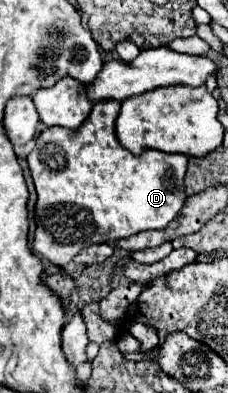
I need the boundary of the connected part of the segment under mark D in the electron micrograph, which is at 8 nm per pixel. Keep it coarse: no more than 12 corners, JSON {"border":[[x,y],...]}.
{"border":[[120,103],[48,127],[28,165],[34,251],[164,229],[188,159],[120,145]]}

